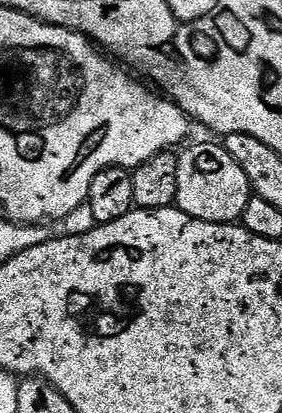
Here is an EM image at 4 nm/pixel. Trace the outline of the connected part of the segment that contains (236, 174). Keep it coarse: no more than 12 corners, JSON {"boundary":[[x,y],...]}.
{"boundary":[[222,144],[178,154],[175,205],[218,225],[253,196]]}

